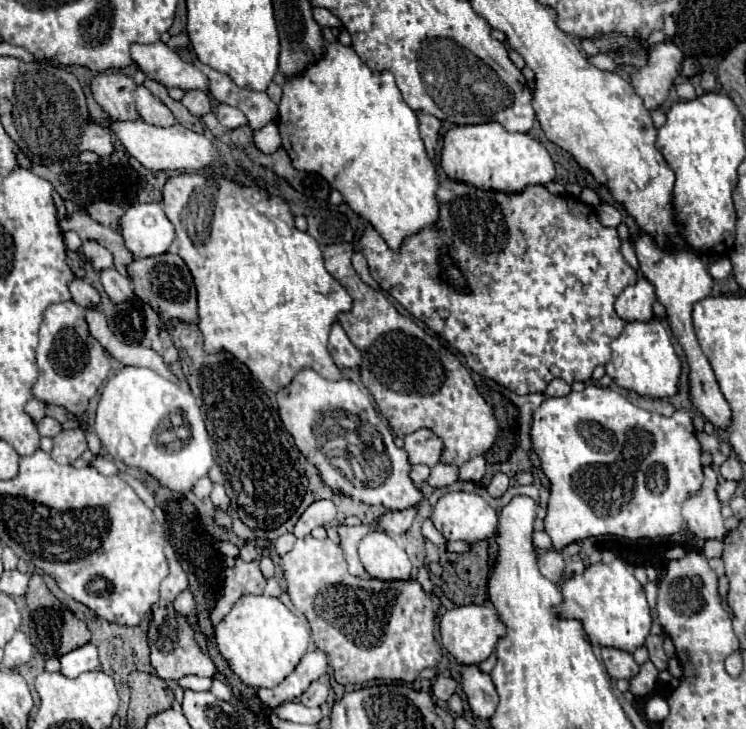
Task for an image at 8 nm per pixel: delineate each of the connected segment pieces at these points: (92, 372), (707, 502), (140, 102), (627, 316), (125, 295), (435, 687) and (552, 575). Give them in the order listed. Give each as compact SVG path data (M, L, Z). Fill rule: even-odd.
M76 302L54 304L46 310L40 326L40 344L36 350L36 360L40 366L40 378L34 384L34 398L44 404L56 404L82 416L90 404L90 398L104 386L110 374L110 356L108 352L92 338L88 332L86 312Z
M710 466L704 468L704 484L700 494L688 498L682 506L682 516L690 530L702 540L724 540L728 534L716 498L716 474Z
M138 86L136 90L136 110L142 116L142 120L152 126L176 124L176 118L172 118L172 112L158 98L154 98L144 86Z
M642 278L636 284L624 288L614 308L624 322L650 322L654 318L652 314L654 302L656 302L654 286L646 278Z
M116 268L104 270L100 274L100 280L102 280L102 286L104 286L106 294L110 296L110 300L114 304L128 302L128 300L136 300L136 294L134 294L134 290L130 286L130 280L126 276L122 276Z
M438 676L436 682L432 684L432 694L436 696L436 700L438 700L440 704L448 702L448 698L454 694L454 690L456 690L456 682L454 682L452 678Z
M544 550L538 556L538 568L544 578L548 578L550 582L558 582L564 574L564 558L556 550Z

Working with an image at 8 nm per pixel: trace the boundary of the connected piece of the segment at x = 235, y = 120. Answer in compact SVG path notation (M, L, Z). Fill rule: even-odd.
M218 104L218 106L216 106L216 116L218 116L220 124L224 124L224 126L230 128L230 130L248 124L246 114L244 114L240 108L232 108L232 106L228 106L228 104Z

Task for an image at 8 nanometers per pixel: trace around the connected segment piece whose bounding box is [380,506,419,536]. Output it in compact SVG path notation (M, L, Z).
M415 506L400 510L400 512L390 512L390 514L386 514L386 516L380 518L380 526L382 526L384 530L388 530L390 534L400 536L400 534L408 532L408 528L412 526L412 520L416 518L418 508L418 506Z

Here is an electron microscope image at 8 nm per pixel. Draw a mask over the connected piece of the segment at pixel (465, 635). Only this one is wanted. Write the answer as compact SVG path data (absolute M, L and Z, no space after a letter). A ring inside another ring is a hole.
M468 604L468 606L452 608L440 618L442 646L460 664L480 664L480 662L484 662L492 654L500 636L504 636L504 624L500 620L496 620L496 610L490 604L482 604L482 606Z

